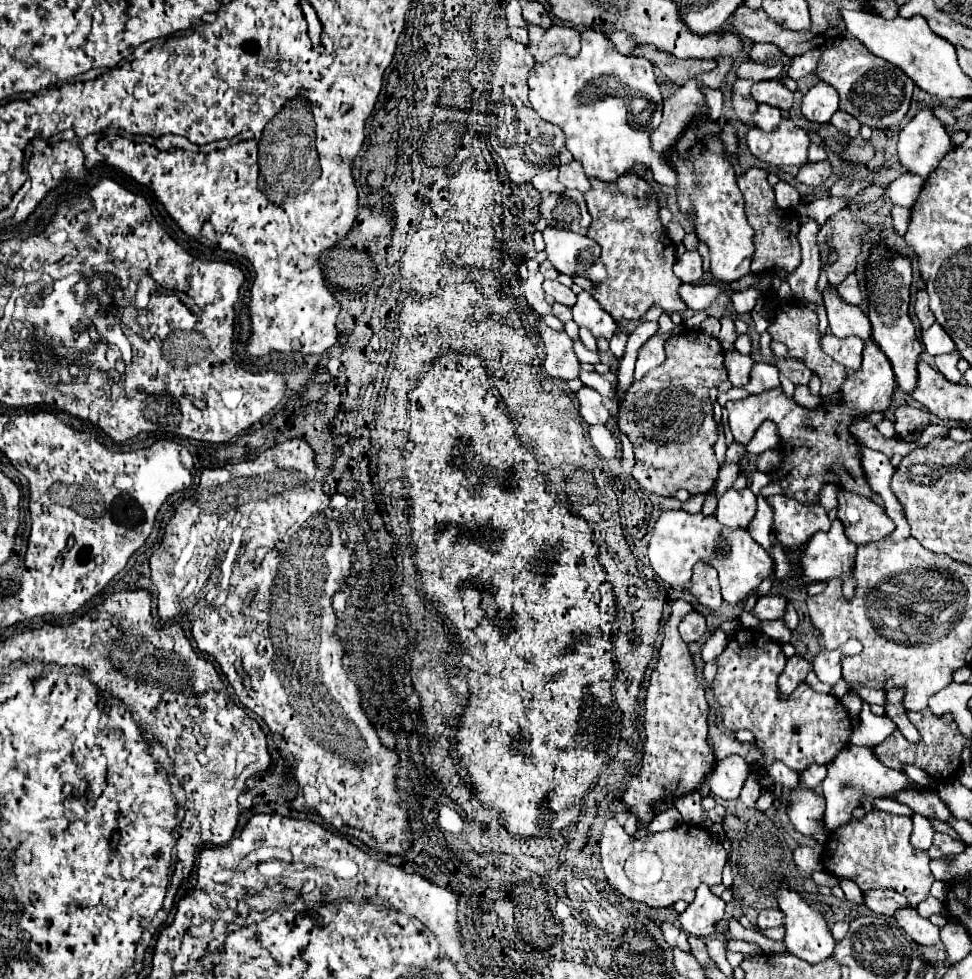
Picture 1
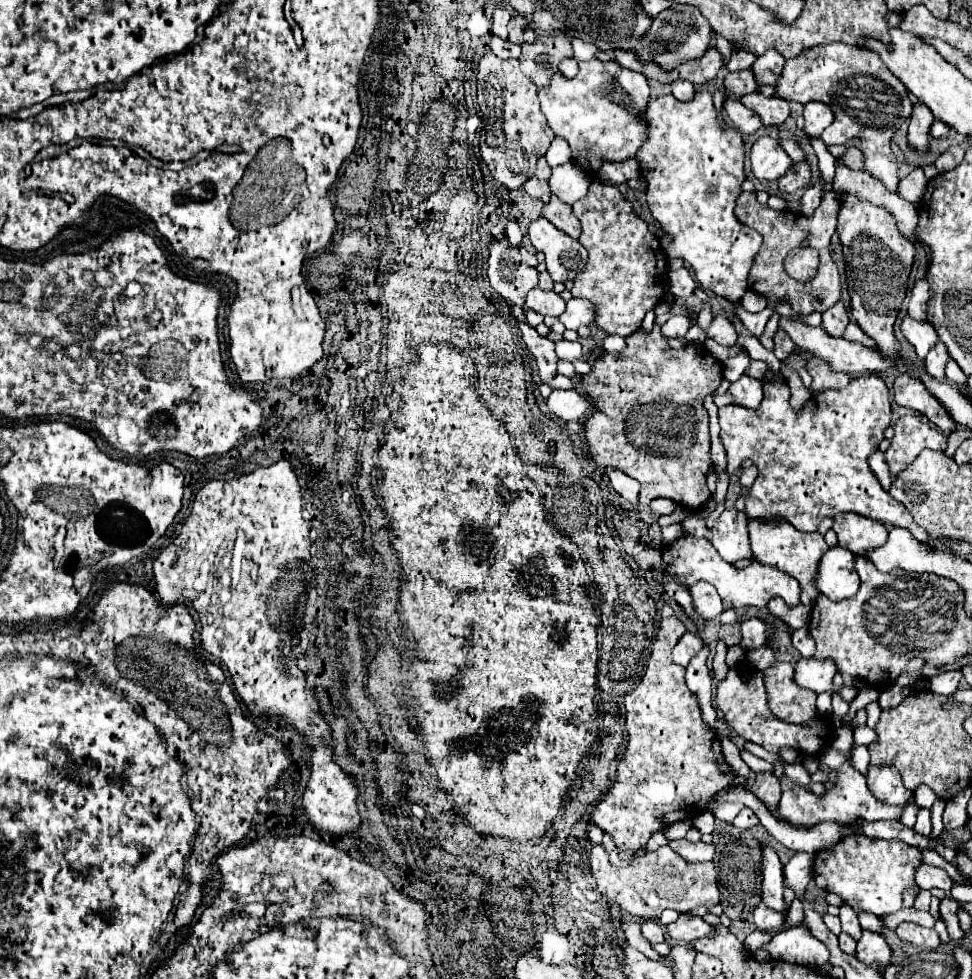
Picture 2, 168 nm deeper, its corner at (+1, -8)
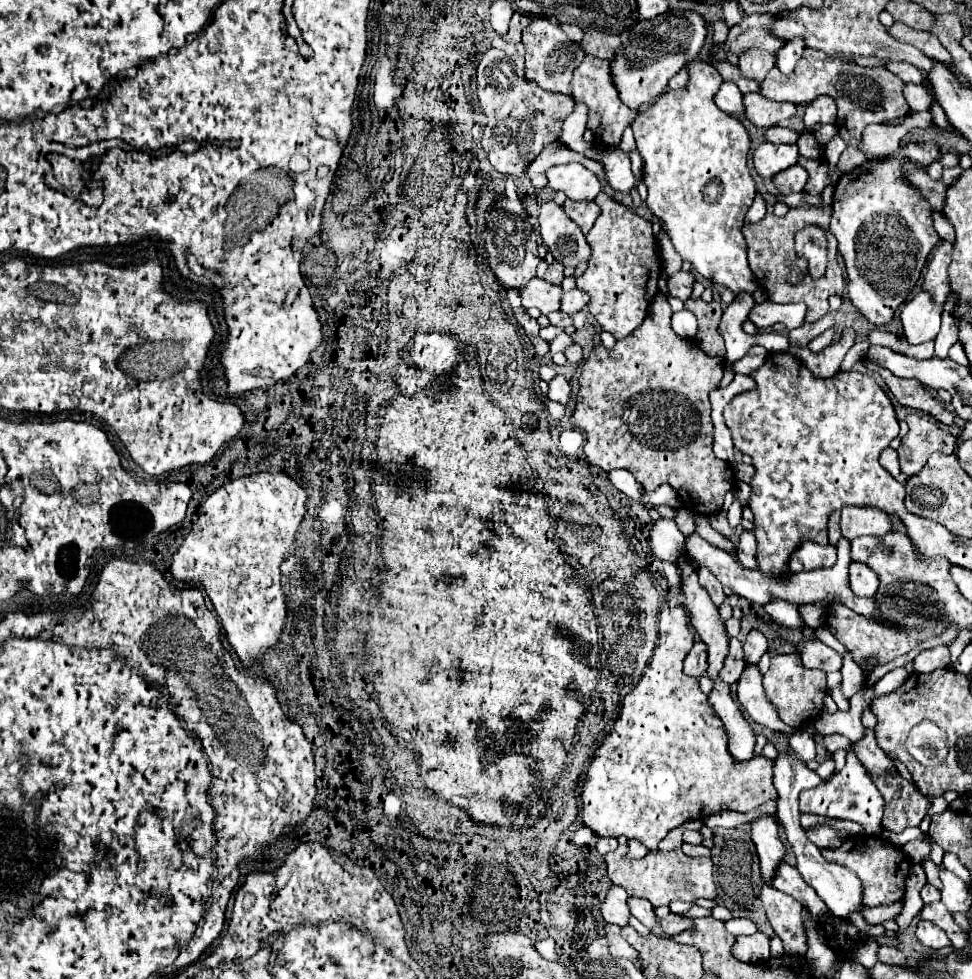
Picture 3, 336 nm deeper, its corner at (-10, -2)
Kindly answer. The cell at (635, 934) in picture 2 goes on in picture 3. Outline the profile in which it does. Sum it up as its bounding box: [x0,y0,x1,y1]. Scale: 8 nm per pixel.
[601,886,631,926]

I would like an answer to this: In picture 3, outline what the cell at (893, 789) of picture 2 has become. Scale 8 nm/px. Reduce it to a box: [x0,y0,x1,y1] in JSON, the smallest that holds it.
[853,730,899,776]

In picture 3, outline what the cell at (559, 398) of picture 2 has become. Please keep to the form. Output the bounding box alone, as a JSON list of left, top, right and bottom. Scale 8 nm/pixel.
[549,374,571,404]

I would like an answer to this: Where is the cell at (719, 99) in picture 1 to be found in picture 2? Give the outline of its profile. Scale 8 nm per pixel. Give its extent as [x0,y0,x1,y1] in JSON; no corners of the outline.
[672,82,694,100]

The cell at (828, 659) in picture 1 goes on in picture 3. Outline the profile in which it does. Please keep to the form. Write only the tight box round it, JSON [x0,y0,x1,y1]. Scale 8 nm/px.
[801,640,841,672]

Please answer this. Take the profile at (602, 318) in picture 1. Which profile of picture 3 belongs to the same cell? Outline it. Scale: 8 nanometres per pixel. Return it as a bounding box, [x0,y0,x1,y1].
[561,290,589,316]

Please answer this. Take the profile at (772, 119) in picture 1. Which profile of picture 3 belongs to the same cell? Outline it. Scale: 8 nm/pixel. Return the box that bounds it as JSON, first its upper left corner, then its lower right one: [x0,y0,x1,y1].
[715,82,745,116]

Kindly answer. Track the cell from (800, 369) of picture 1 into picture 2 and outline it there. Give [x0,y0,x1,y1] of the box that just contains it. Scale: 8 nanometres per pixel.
[744,360,768,380]

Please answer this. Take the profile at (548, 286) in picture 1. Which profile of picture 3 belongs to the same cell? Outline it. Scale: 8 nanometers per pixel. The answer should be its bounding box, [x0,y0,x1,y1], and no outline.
[521,278,561,314]

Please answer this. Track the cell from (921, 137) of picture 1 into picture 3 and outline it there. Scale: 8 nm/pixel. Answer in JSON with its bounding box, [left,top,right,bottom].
[903,84,933,112]

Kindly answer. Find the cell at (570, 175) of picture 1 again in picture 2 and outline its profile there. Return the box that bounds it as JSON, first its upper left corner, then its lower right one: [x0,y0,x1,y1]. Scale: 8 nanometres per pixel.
[548,162,592,204]

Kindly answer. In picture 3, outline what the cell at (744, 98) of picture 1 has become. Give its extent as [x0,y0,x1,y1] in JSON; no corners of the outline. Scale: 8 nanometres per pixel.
[739,50,775,82]

